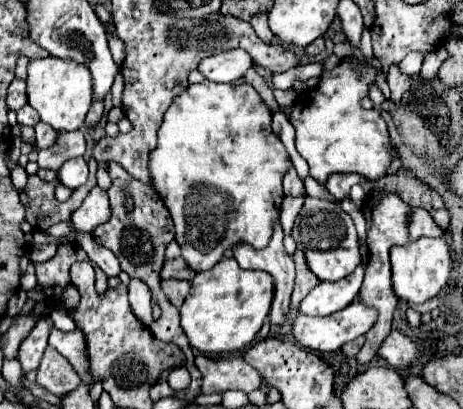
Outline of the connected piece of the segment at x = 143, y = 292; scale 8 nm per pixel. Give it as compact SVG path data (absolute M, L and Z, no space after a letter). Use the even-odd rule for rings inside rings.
M131 280L131 284L129 284L129 302L131 302L133 314L143 324L149 326L153 322L153 318L151 318L151 292L141 280Z

